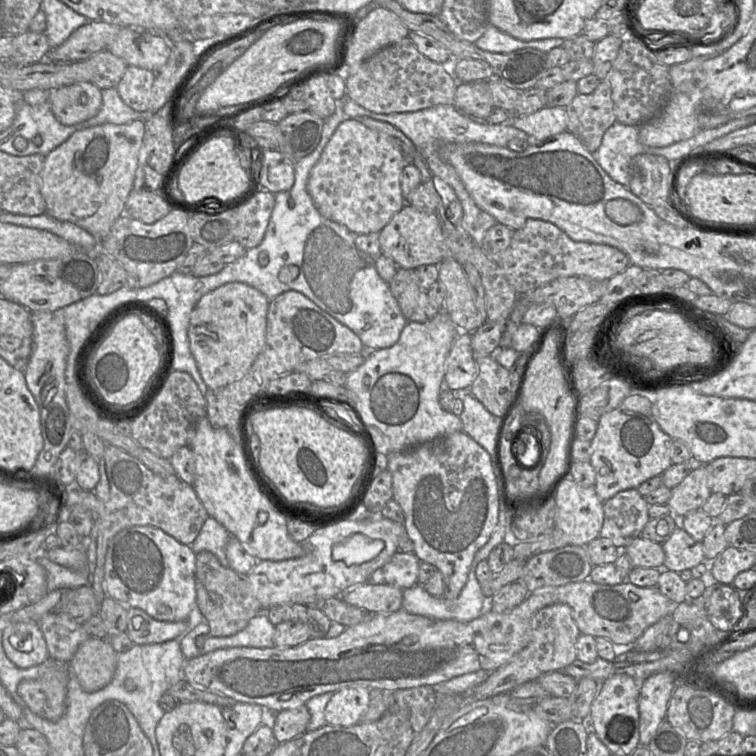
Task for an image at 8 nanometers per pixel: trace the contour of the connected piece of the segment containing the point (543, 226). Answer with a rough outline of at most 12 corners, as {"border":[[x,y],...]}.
{"border":[[528,219],[497,264],[520,296],[560,277],[607,281],[631,263]]}

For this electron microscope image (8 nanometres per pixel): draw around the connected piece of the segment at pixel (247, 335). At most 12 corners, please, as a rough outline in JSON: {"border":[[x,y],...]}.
{"border":[[240,282],[198,300],[188,341],[208,389],[250,369],[268,305]]}

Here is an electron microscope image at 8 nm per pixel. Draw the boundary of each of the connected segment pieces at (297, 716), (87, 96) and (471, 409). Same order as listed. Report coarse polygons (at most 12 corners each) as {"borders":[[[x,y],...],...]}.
{"borders":[[[305,704],[277,712],[271,727],[277,744],[307,732]],[[79,82],[52,90],[56,119],[72,126],[99,113],[101,91]],[[471,393],[462,401],[462,431],[493,464],[500,417]]]}

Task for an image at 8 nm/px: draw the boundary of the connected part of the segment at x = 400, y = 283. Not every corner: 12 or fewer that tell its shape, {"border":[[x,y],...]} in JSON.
{"border":[[398,268],[389,288],[407,322],[428,322],[441,310]]}

